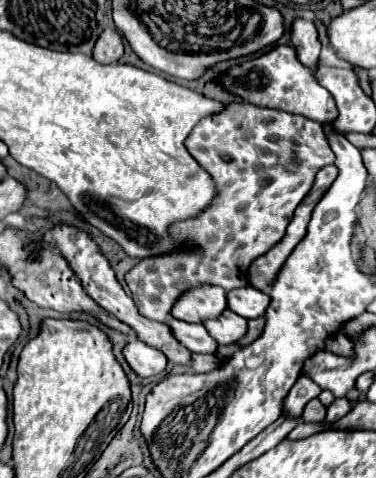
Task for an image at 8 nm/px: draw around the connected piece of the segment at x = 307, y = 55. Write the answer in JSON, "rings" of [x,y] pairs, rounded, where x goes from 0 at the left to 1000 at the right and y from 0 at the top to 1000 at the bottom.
{"rings":[[[790,38],[779,46],[774,88],[779,88],[779,100],[790,105],[790,121],[806,130],[806,138],[816,138],[838,151],[843,126],[848,126],[848,105],[854,105],[838,50],[827,42]]]}

